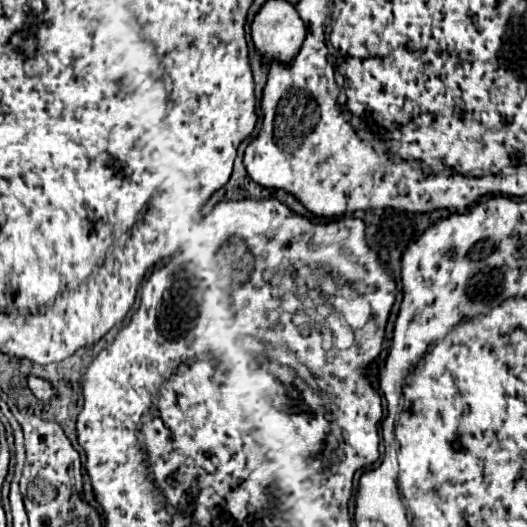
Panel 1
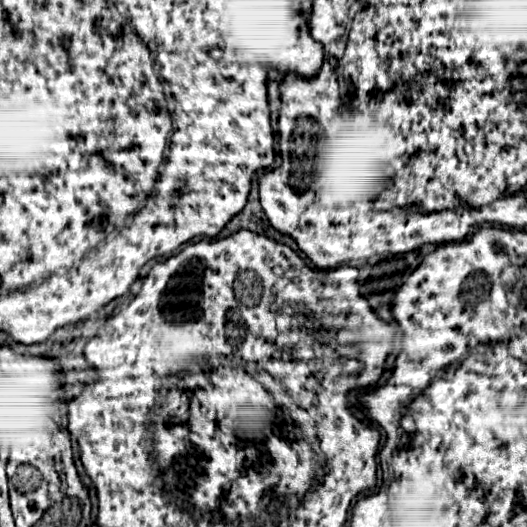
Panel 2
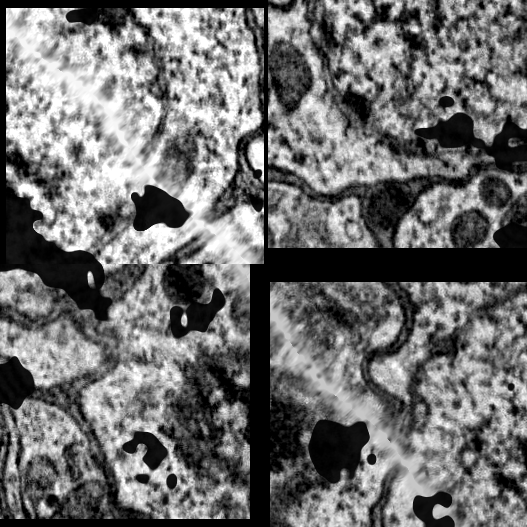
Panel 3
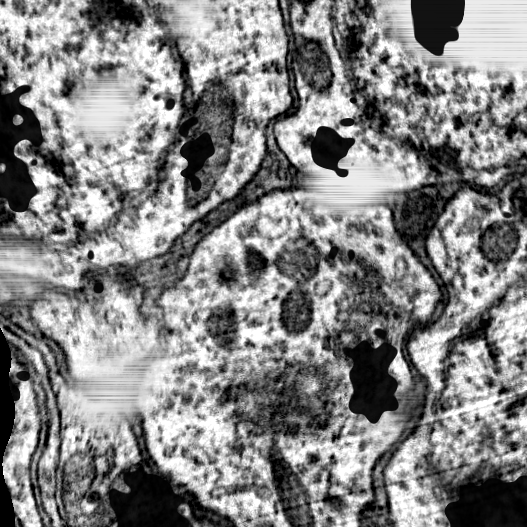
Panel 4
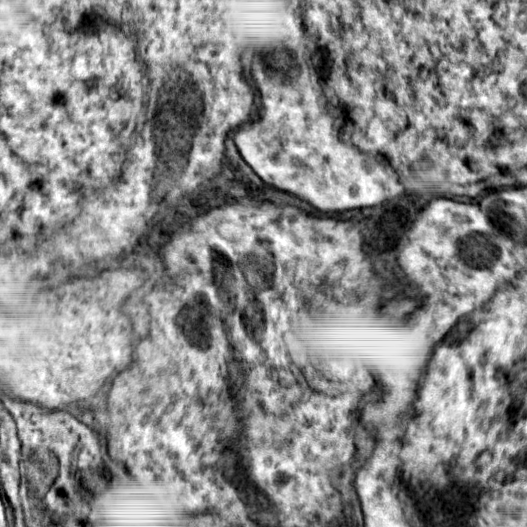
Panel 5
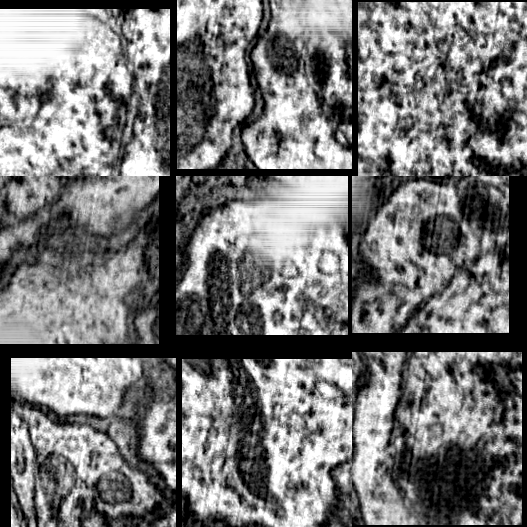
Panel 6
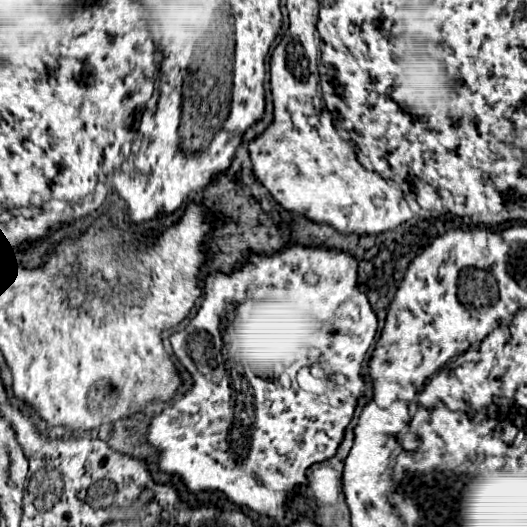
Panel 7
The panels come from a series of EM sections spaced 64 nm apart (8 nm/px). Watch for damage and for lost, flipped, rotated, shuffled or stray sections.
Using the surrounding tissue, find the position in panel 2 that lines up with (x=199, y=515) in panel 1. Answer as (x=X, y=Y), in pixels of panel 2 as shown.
(x=191, y=518)

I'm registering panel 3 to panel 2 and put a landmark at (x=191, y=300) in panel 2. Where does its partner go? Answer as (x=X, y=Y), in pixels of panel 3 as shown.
(x=191, y=282)

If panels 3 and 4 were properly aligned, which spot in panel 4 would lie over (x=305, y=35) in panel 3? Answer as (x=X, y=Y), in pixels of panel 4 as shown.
(x=333, y=40)

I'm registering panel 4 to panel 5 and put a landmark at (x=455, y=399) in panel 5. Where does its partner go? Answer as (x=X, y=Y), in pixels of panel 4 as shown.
(x=476, y=387)

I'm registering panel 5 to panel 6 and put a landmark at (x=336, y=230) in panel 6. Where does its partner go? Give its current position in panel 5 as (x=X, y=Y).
(x=344, y=244)

